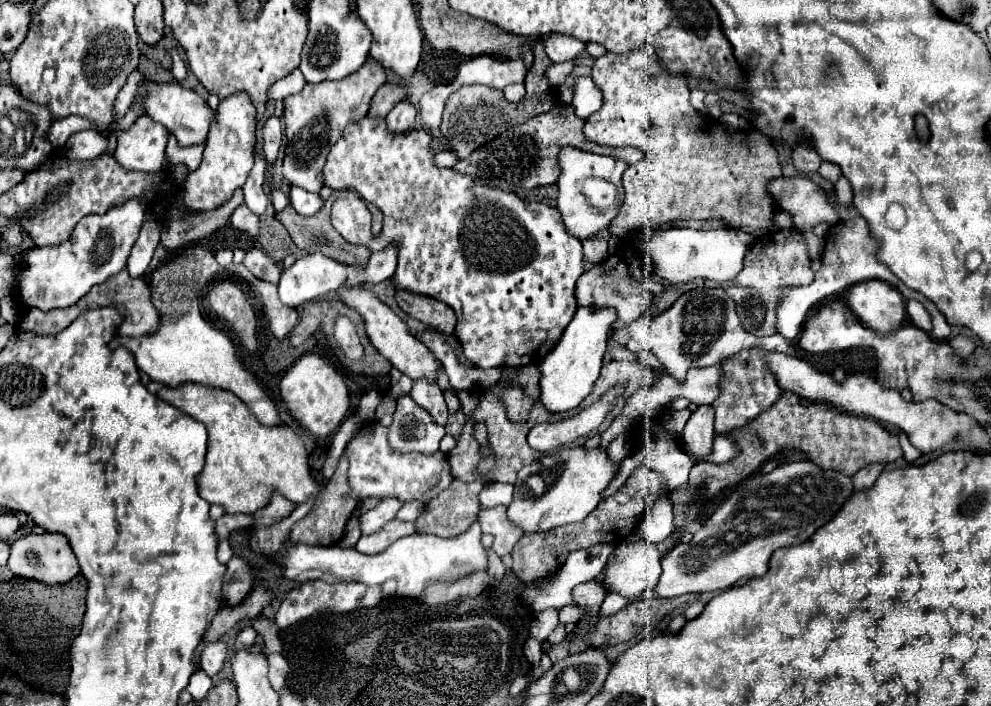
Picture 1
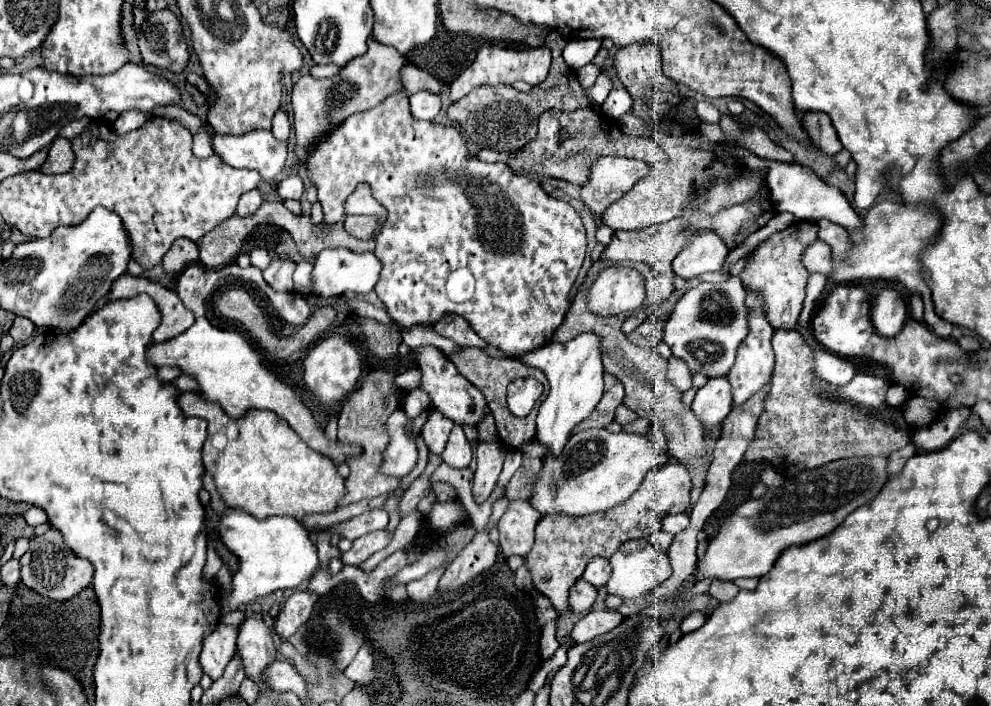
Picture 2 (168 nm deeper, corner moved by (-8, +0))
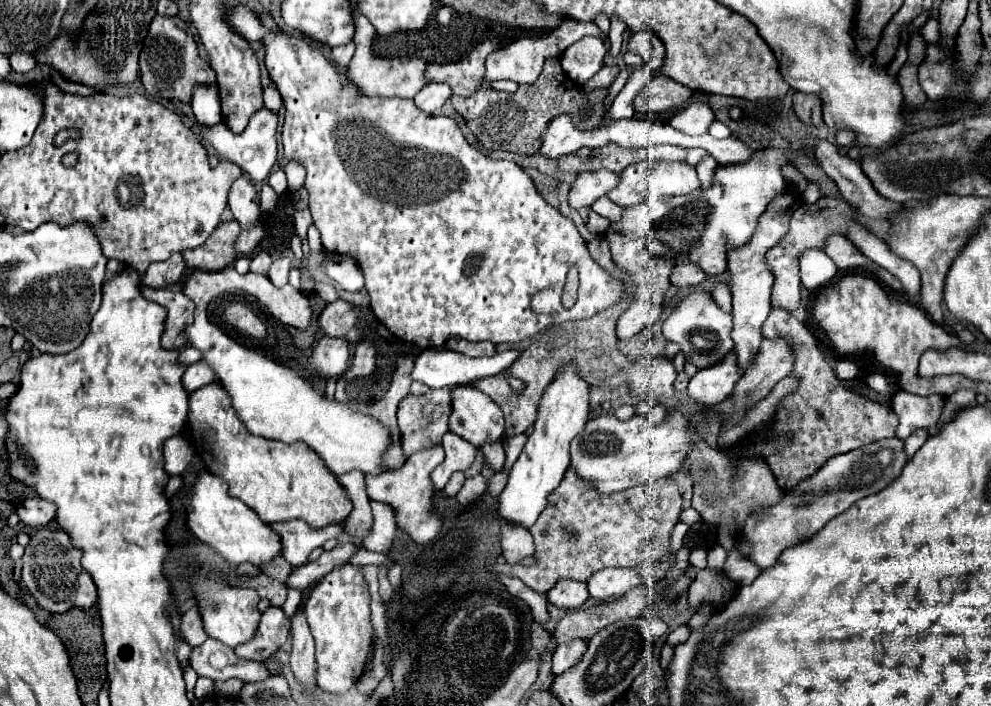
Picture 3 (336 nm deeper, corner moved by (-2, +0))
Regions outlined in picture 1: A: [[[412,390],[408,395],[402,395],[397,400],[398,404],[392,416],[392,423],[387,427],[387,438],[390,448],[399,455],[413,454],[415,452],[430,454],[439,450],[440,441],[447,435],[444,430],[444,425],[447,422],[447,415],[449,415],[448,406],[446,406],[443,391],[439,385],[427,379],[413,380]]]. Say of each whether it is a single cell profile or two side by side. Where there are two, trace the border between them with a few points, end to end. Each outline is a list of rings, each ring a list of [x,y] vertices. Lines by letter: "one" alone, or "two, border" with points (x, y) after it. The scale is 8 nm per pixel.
A: two, border (410, 394), (436, 423), (443, 426)

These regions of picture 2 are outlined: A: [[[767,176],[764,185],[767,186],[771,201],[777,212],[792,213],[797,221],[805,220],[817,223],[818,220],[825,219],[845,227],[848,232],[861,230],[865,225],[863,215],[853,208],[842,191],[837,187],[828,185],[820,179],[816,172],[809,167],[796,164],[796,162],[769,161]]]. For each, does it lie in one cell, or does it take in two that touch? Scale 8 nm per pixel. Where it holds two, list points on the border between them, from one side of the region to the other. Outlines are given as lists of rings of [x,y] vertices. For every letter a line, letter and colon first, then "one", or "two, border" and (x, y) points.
A: one

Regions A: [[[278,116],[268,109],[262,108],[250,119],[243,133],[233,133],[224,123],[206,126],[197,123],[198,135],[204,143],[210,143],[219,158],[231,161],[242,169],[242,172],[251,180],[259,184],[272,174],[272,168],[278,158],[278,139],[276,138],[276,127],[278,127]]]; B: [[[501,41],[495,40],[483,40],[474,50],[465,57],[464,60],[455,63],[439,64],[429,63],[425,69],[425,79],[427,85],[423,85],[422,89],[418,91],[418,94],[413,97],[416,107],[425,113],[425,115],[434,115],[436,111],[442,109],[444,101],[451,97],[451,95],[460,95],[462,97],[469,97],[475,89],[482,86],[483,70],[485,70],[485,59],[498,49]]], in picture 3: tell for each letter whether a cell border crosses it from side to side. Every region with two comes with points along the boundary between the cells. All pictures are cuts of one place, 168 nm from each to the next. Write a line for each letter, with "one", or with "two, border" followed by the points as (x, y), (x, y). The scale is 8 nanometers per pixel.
A: one
B: two, border (427, 83), (444, 82), (452, 93)

